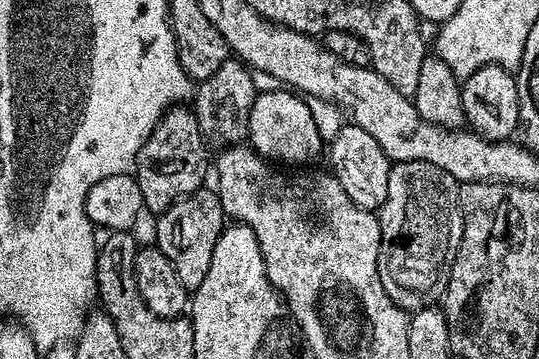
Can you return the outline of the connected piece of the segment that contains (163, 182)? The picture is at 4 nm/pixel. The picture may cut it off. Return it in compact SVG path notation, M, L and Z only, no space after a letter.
M193 108L167 109L144 147L138 152L136 162L136 176L140 183L140 193L144 195L147 214L160 214L175 205L180 198L207 184L206 149L208 150L208 142L202 136L200 123L196 123Z

